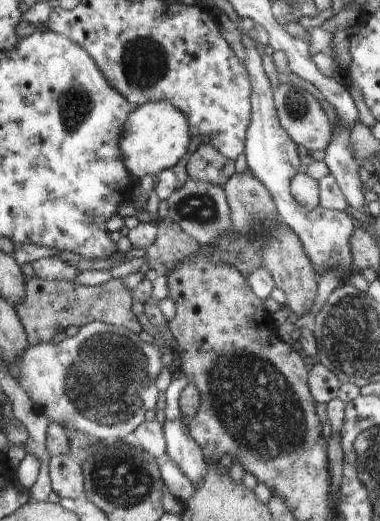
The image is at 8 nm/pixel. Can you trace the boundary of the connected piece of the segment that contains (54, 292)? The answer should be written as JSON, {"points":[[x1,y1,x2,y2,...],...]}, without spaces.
{"points":[[36,275,29,279,28,287,29,299,17,305,16,310,28,329,29,341,33,345,51,343,69,327,75,325,82,328,94,320,126,326,137,333,144,330,133,311,133,289,129,289,121,278,112,278,100,286,85,286,76,282,48,280]]}

